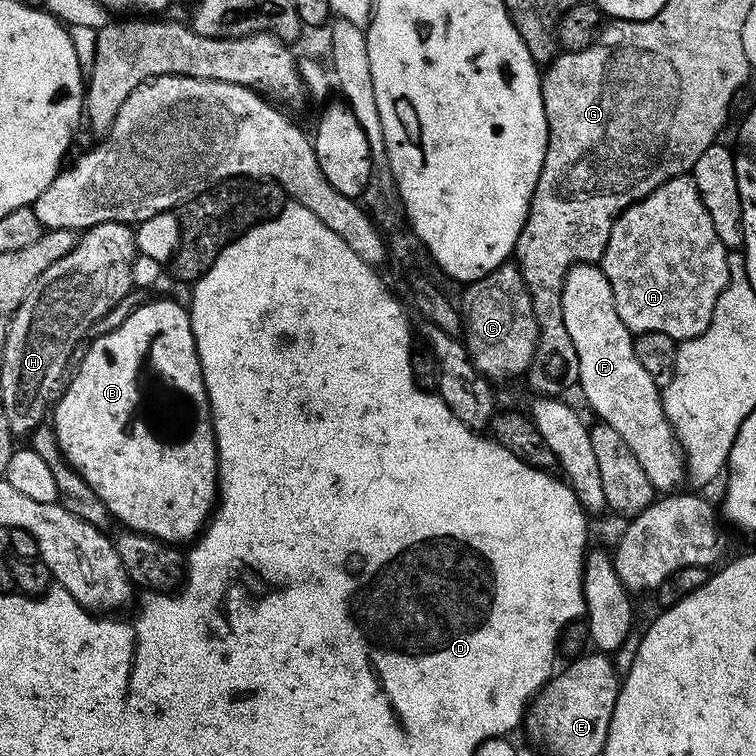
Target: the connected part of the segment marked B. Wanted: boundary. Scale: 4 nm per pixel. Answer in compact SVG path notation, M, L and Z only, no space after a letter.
M152 300L149 304L140 304L117 328L104 332L84 352L80 365L71 373L67 381L68 389L59 393L54 407L50 412L50 427L56 431L61 454L68 459L68 465L102 498L102 502L113 517L121 520L125 529L133 532L143 532L145 536L155 536L158 540L167 540L173 546L183 545L183 540L192 542L203 533L210 517L218 503L218 481L220 478L220 463L216 457L216 435L212 425L212 411L208 405L206 382L200 365L198 346L192 329L192 318L187 307L184 308L176 300Z

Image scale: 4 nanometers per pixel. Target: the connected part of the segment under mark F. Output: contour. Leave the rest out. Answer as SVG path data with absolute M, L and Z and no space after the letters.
M576 264L569 270L563 284L562 312L563 324L578 355L580 391L582 390L587 402L599 415L597 417L622 435L622 440L633 450L638 462L642 463L646 476L656 490L662 494L675 491L681 485L679 483L684 482L686 478L686 465L680 442L665 416L663 395L659 387L634 354L633 333L622 322L622 318L618 317L614 307L613 290L610 289L609 280L599 265Z

